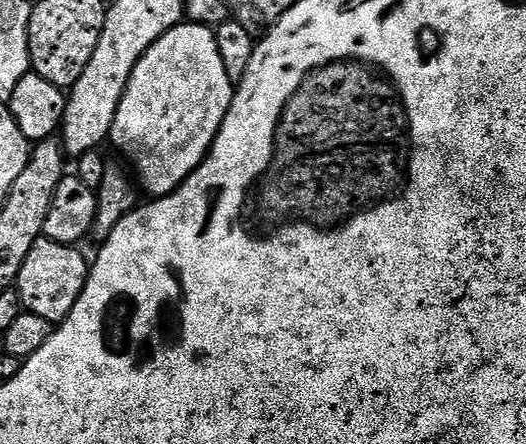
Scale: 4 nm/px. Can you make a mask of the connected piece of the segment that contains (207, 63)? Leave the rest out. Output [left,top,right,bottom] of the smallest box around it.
[109,23,235,198]

